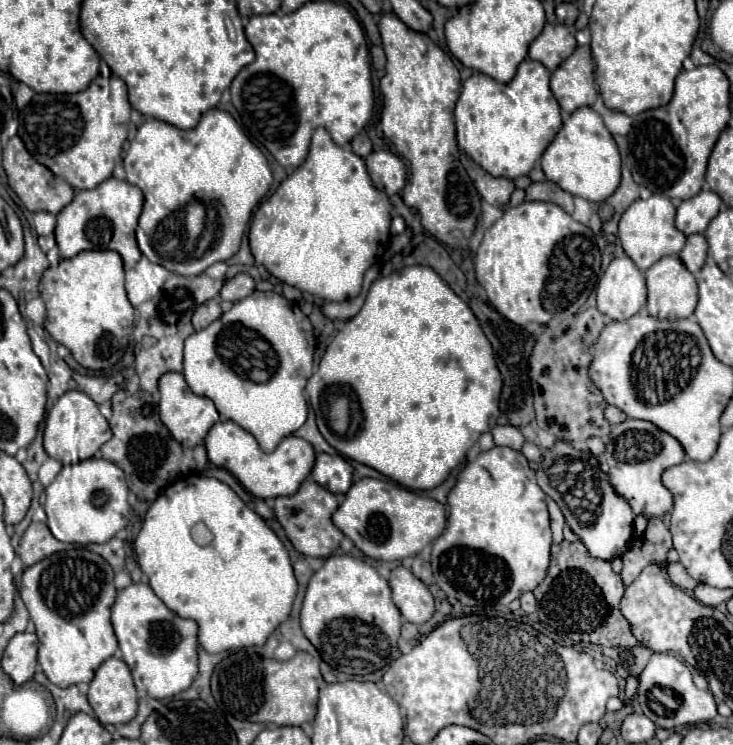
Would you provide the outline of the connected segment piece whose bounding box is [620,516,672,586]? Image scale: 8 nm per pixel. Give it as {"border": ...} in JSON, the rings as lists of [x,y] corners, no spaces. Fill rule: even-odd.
{"border":[[[638,516],[634,522],[634,540],[630,544],[630,550],[622,556],[624,568],[622,568],[622,580],[624,586],[638,578],[642,568],[650,562],[664,564],[666,552],[672,548],[672,536],[670,530],[664,526],[660,518],[644,518]]]}

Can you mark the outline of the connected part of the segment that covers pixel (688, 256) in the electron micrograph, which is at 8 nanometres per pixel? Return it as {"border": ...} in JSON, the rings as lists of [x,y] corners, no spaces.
{"border":[[[692,234],[686,238],[686,246],[680,252],[680,260],[684,262],[684,266],[692,272],[698,274],[700,268],[704,266],[706,260],[706,252],[708,252],[708,244],[704,234]]]}

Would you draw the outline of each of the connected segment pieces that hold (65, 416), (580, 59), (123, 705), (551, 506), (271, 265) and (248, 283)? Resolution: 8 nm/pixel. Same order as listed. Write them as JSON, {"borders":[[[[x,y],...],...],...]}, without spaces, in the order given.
{"borders":[[[[70,390],[56,400],[52,410],[46,416],[44,428],[44,448],[46,454],[62,464],[76,464],[96,456],[96,452],[110,440],[112,432],[108,420],[100,414],[98,404],[84,392]]],[[[578,46],[574,54],[552,72],[550,88],[564,112],[574,112],[582,106],[592,106],[598,98],[594,80],[594,60],[590,46]]],[[[108,658],[90,682],[88,702],[102,724],[126,724],[136,716],[138,696],[130,668],[120,658]]],[[[548,498],[548,510],[550,510],[550,520],[552,520],[552,534],[554,534],[554,544],[560,544],[562,542],[562,528],[564,528],[564,516],[558,508],[558,504]]],[[[318,128],[312,134],[312,146],[304,164],[258,206],[250,222],[250,250],[256,264],[262,264],[280,282],[314,294],[324,302],[344,302],[358,296],[364,272],[379,264],[389,248],[391,207],[388,196],[374,188],[364,160],[352,150],[334,144],[326,128]]],[[[236,274],[222,286],[220,298],[226,302],[238,302],[238,300],[250,296],[252,292],[254,292],[254,280],[248,274]]]]}

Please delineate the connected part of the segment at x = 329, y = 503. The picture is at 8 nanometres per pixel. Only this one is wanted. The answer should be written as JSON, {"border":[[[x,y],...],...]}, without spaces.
{"border":[[[312,478],[304,480],[300,490],[292,496],[280,496],[274,500],[274,516],[280,522],[280,526],[284,528],[288,540],[292,542],[294,550],[304,554],[304,556],[320,556],[320,558],[328,558],[332,552],[338,550],[344,534],[332,524],[332,514],[338,508],[338,498],[322,488],[320,484],[316,484]]]}

